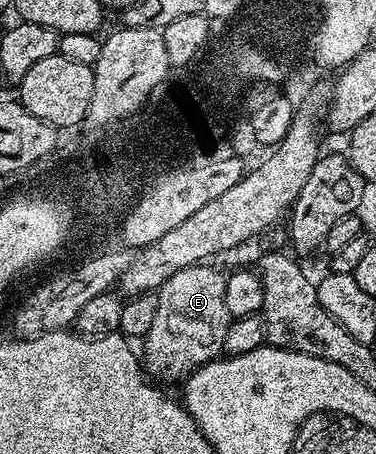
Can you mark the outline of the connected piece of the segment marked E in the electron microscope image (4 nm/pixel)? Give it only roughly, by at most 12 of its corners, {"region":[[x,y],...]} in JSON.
{"region":[[225,272],[174,273],[142,339],[149,376],[180,381],[221,358]]}

